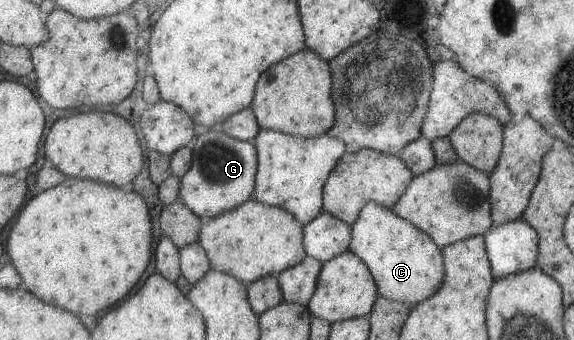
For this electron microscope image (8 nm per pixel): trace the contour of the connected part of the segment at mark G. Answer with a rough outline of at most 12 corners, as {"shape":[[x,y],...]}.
{"shape":[[223,130],[194,138],[181,198],[209,221],[253,198],[259,154]]}

